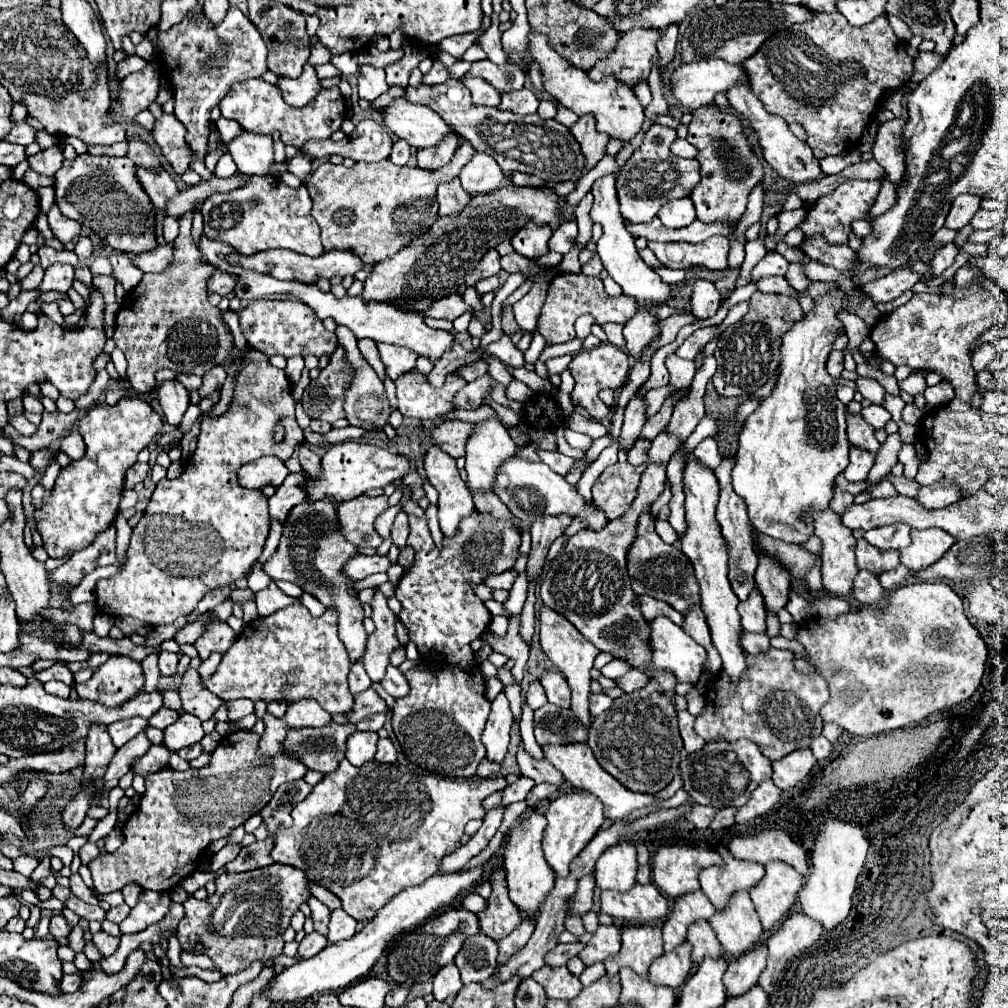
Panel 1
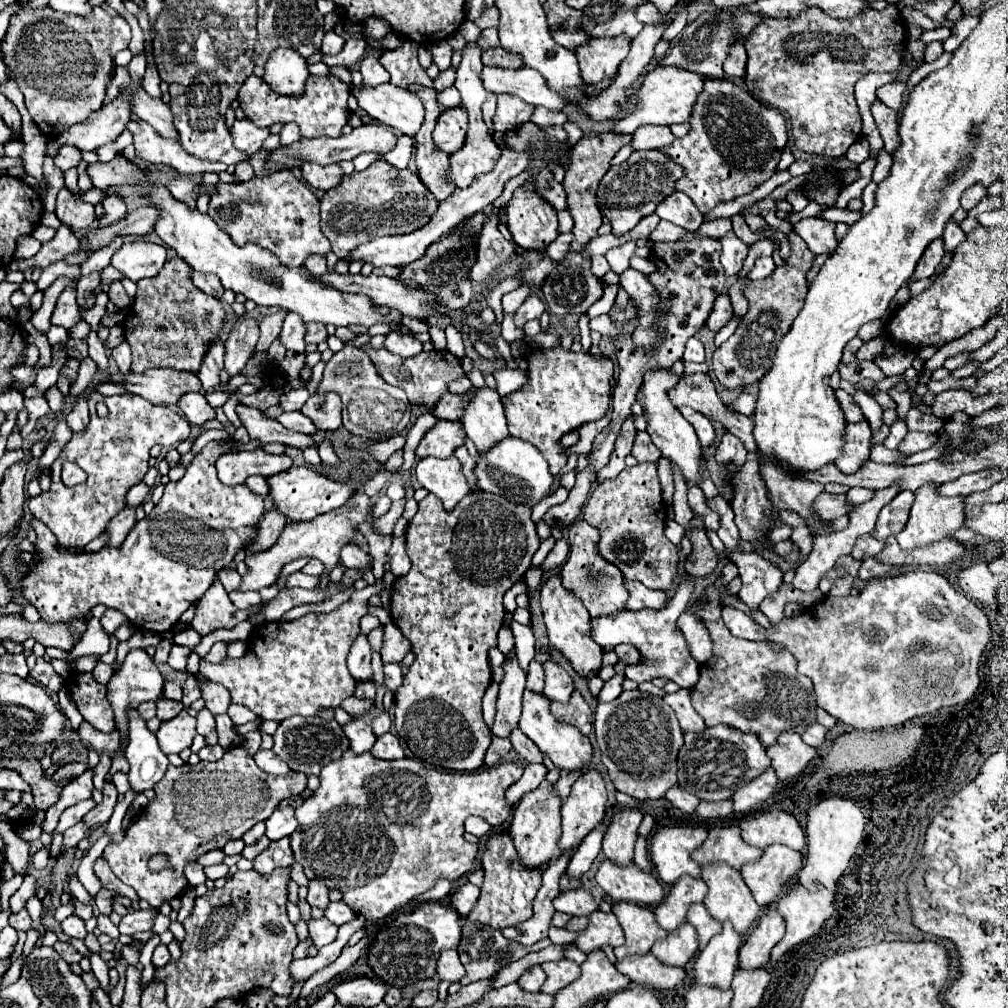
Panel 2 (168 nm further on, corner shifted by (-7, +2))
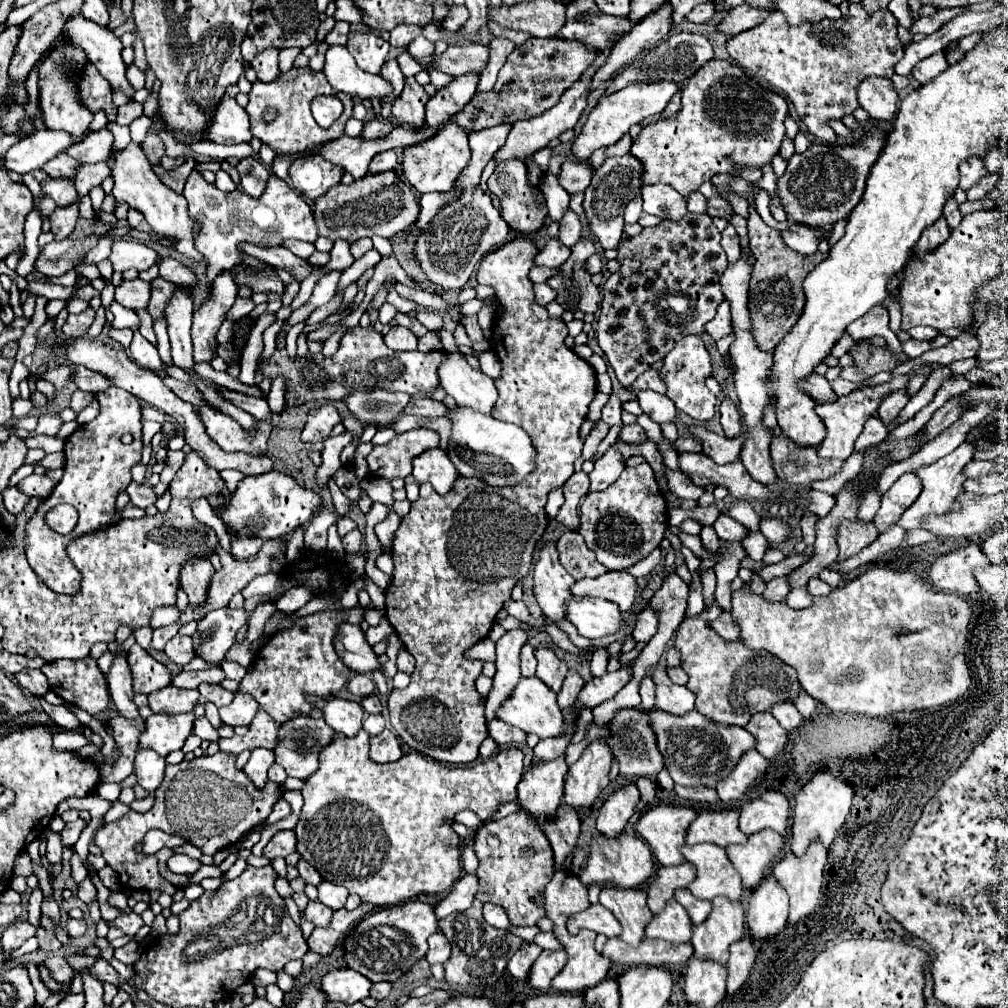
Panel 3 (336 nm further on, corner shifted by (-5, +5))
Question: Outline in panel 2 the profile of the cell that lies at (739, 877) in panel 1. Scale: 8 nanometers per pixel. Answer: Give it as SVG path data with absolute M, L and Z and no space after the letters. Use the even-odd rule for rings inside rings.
M712 827L708 831L706 843L694 851L692 859L700 863L702 867L712 865L712 863L728 863L732 869L738 869L744 863L754 863L760 859L760 849L758 847L748 847L742 837L740 837L740 827Z

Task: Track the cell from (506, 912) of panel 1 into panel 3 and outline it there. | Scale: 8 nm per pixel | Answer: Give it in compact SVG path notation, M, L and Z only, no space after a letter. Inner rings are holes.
M526 812L508 814L496 822L484 822L476 830L474 852L478 856L476 876L480 882L476 898L502 906L514 926L534 926L544 912L544 886L554 876L554 854L540 824L534 824Z

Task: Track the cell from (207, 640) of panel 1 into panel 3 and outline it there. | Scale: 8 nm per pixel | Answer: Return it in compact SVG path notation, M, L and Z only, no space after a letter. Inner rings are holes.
M188 560L186 564L182 564L180 584L182 584L182 590L190 598L190 604L194 604L194 606L204 604L212 574L214 574L214 568L212 568L210 560Z

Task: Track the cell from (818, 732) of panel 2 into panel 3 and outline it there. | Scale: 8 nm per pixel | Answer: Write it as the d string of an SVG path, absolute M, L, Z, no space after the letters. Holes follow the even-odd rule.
M778 702L776 704L776 710L770 710L770 714L780 722L782 728L786 728L788 732L796 730L802 722L804 722L804 716L794 708L792 702Z

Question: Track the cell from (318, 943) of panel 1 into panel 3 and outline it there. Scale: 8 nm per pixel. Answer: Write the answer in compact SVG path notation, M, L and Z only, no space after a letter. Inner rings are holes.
M316 900L316 902L308 902L304 914L306 914L306 920L314 922L316 926L328 926L330 920L332 920L332 910L326 908L320 900Z

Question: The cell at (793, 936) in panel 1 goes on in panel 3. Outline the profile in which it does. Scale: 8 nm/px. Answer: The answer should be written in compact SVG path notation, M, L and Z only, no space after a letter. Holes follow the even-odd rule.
M814 840L814 844L810 844L806 854L794 856L792 852L788 852L782 860L778 860L772 866L772 874L778 878L778 882L786 888L786 892L790 896L790 918L788 918L790 924L798 922L800 918L810 916L816 908L822 906L824 866L826 866L826 848L822 848L822 844L818 844L818 840Z

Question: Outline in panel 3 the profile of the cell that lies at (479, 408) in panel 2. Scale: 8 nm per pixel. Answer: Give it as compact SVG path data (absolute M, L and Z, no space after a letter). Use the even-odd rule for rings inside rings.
M448 352L438 366L440 386L450 394L458 406L470 406L478 412L490 414L498 398L494 380L484 372L474 370L460 352Z

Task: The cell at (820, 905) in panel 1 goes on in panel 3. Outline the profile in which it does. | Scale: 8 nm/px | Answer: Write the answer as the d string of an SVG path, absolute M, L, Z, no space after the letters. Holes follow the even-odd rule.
M820 770L816 772L804 786L802 790L796 794L796 806L794 806L794 816L792 816L792 830L790 830L790 850L800 856L806 852L808 844L812 838L820 838L822 844L828 848L840 826L844 824L848 812L850 812L850 806L852 806L852 794L854 790L838 780L836 776L832 776L828 770Z

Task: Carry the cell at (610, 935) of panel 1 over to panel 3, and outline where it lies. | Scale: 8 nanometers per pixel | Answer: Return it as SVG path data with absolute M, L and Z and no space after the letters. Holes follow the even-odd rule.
M590 904L586 910L570 916L566 926L570 934L586 928L586 930L594 930L598 934L606 934L608 938L612 938L612 936L620 936L622 932L620 922L602 904Z

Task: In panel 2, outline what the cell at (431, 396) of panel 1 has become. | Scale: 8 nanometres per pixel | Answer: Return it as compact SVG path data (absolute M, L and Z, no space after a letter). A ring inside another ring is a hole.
M362 345L362 349L370 355L372 363L376 365L378 373L384 377L386 383L396 385L400 389L406 391L406 397L412 405L426 405L426 407L434 407L440 397L448 391L448 385L456 379L466 377L466 373L460 367L460 359L454 357L448 351L432 351L432 353L420 353L416 357L408 357L408 359L400 359L398 355L388 353L386 349L370 349L368 345Z

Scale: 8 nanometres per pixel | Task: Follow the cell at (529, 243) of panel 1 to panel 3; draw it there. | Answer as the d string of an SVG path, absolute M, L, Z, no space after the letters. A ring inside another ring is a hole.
M508 160L506 164L498 164L492 172L492 176L488 178L488 190L500 200L500 208L502 208L502 218L508 222L508 226L512 230L516 230L522 236L532 236L536 234L546 220L546 202L544 196L534 192L528 184L526 178L526 164L522 160Z

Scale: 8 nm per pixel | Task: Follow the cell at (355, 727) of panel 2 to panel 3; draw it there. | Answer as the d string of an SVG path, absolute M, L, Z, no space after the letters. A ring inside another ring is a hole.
M306 696L310 700L312 708L320 710L328 726L332 726L336 732L342 732L346 736L356 736L362 728L364 708L354 702L340 696Z

